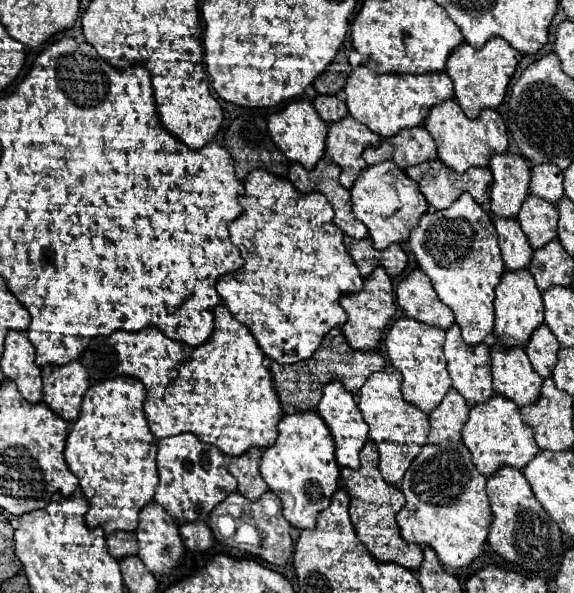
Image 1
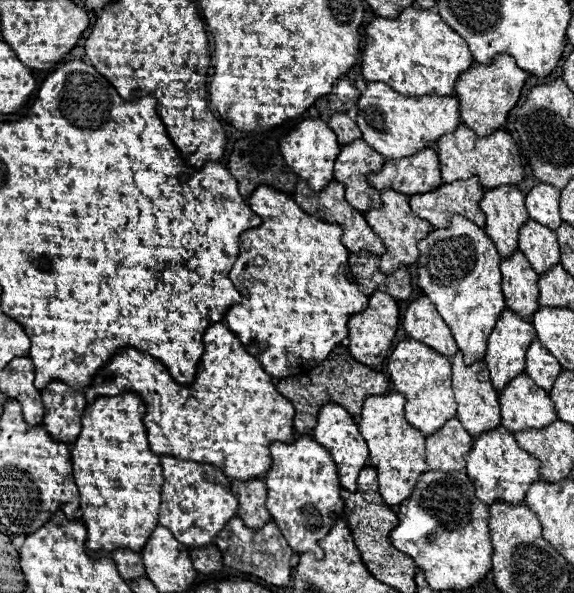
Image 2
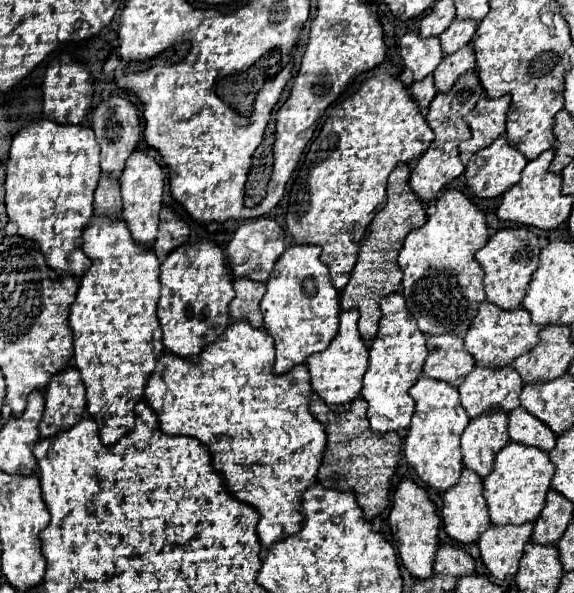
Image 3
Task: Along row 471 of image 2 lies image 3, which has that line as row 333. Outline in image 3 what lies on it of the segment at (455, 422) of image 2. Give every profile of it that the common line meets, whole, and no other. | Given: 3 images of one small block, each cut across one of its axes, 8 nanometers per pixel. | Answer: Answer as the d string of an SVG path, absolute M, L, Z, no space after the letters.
M454 332L430 334L426 340L428 358L424 364L424 374L436 380L446 380L458 386L462 378L474 368L476 360L464 350L464 338Z

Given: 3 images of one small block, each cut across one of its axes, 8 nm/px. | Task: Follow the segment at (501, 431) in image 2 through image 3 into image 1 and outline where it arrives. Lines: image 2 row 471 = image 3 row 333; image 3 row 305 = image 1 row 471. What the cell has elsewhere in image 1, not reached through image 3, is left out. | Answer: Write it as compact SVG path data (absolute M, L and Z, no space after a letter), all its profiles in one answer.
M494 394L486 404L470 408L468 420L462 426L462 440L472 452L474 466L484 476L494 474L498 468L506 464L522 470L540 450L534 440L534 428L528 428L528 424L520 414L520 408L498 394Z

